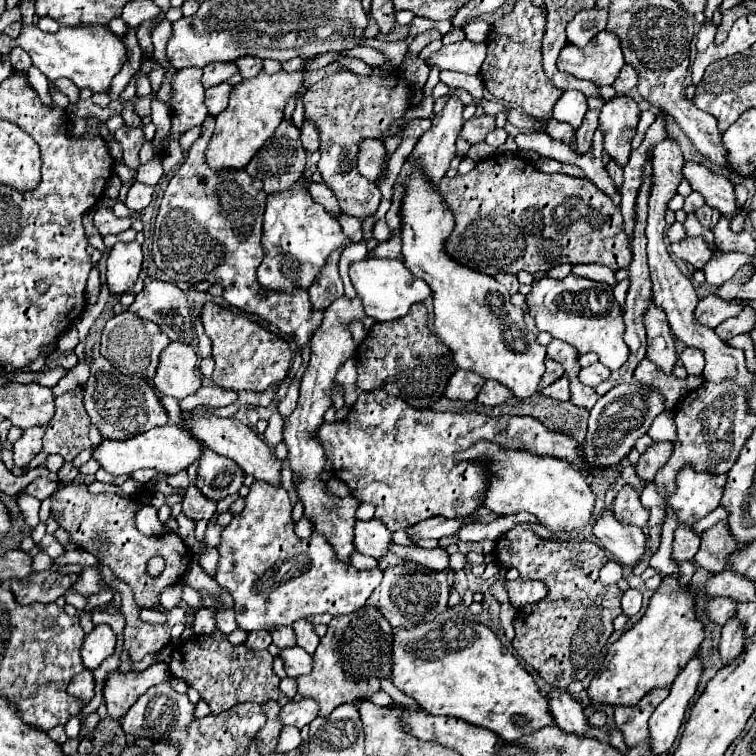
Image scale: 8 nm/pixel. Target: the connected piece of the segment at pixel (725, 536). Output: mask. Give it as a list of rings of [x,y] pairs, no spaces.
[[[719,520],[715,526],[701,534],[701,546],[695,554],[695,562],[711,572],[721,572],[727,564],[727,554],[737,550],[737,542],[725,520]]]

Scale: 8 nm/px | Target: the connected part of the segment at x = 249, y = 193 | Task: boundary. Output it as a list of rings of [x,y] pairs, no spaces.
[[[207,116],[201,124],[203,132],[185,156],[185,162],[169,180],[165,188],[159,214],[153,232],[153,260],[171,282],[211,282],[225,288],[223,298],[227,304],[237,306],[247,312],[259,314],[263,320],[275,324],[287,332],[299,346],[285,381],[275,394],[274,401],[280,401],[287,392],[292,379],[302,365],[303,348],[309,336],[319,326],[323,312],[311,308],[311,332],[309,332],[309,296],[305,290],[295,290],[293,294],[267,292],[255,282],[255,270],[263,260],[263,248],[259,246],[263,210],[267,194],[263,192],[263,182],[251,178],[245,170],[213,170],[207,166],[205,150],[209,136],[213,134],[215,118]]]

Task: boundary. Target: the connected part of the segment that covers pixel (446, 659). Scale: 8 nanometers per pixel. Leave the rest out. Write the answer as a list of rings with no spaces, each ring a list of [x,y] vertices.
[[[449,608],[447,612],[439,614],[435,622],[419,624],[411,630],[395,628],[391,682],[401,692],[415,698],[427,714],[465,720],[473,726],[481,726],[495,732],[505,742],[519,740],[537,732],[539,728],[553,724],[549,698],[535,684],[533,676],[517,662],[517,658],[501,644],[501,640],[487,626],[475,622],[473,618],[467,618],[465,608]]]

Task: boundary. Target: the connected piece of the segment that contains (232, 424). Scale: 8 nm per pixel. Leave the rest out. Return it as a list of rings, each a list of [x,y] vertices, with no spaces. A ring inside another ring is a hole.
[[[185,414],[185,428],[195,434],[195,438],[203,440],[211,450],[219,452],[221,456],[227,456],[235,460],[245,474],[251,474],[255,480],[269,482],[271,486],[281,484],[281,470],[283,462],[275,458],[267,442],[263,442],[247,424],[239,422],[237,418],[217,418],[217,416],[205,416],[205,418],[193,418],[191,414]]]

